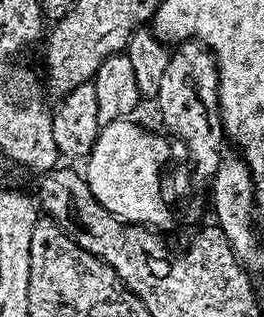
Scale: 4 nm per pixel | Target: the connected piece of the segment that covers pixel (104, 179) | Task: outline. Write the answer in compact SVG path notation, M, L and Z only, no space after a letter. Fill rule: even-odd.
M129 118L117 119L115 123L105 124L99 130L98 139L84 163L84 178L96 201L100 201L108 213L117 215L126 223L141 223L144 219L158 219L158 159L162 159L162 155L172 155L172 147L166 144L165 134L153 135L140 124L130 122L134 121Z

